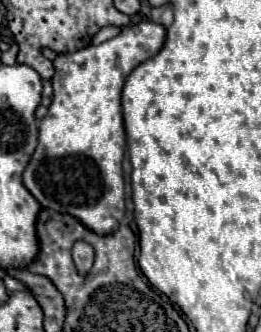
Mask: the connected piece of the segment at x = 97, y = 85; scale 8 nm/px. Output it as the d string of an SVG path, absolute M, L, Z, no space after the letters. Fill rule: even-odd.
M138 22L98 46L54 58L52 104L40 120L38 146L22 174L26 190L42 208L70 214L96 234L112 234L118 228L124 216L122 158L126 150L120 94L130 70L158 54L164 40L166 30L160 24Z

